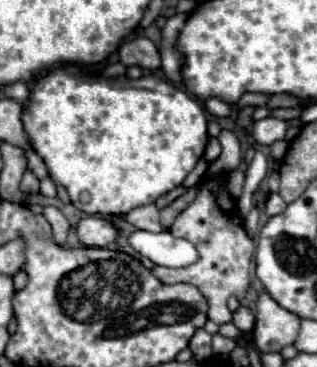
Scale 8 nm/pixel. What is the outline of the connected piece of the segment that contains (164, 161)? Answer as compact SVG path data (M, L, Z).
M77 65L49 71L35 81L29 107L23 109L23 125L37 155L45 161L49 177L67 189L77 209L89 215L127 215L139 205L153 203L185 181L209 141L205 109L183 89L157 75L135 81L129 77L103 79Z

